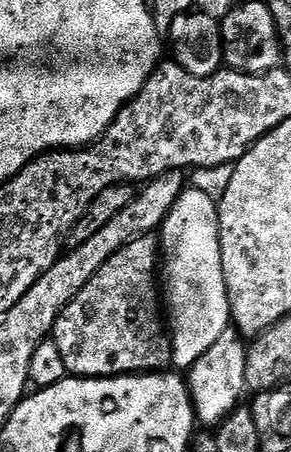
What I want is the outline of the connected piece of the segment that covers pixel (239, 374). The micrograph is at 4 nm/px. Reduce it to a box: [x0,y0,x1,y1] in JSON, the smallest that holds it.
[189,329,247,429]

